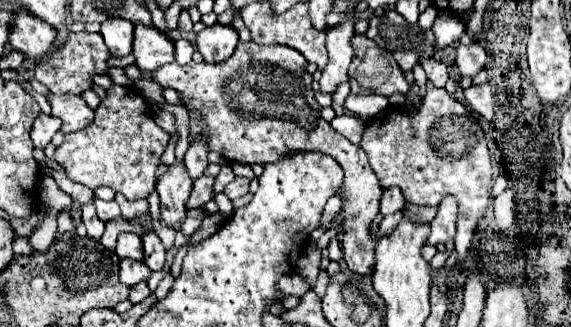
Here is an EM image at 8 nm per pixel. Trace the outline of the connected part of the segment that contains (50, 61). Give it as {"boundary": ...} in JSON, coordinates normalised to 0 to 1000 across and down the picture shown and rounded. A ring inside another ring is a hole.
{"boundary":[[[156,98],[121,104],[89,171],[79,171],[79,183],[61,196],[61,226],[65,226],[65,245],[79,257],[95,287],[144,287],[163,263],[166,226],[187,226],[191,177],[194,177],[194,159],[184,147],[177,104],[156,104]]]}

